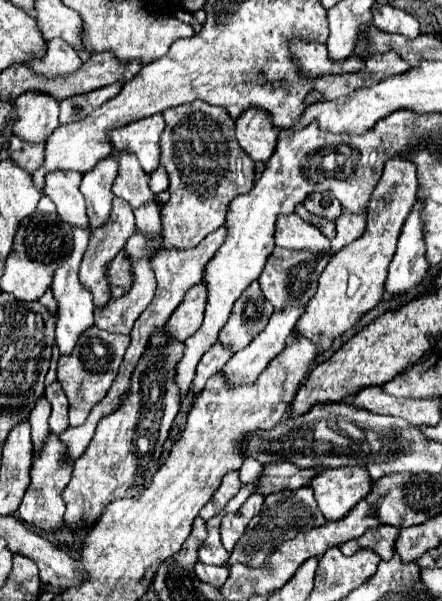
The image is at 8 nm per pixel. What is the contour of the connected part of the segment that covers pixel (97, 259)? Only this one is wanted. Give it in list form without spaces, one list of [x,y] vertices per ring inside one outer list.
[[[114,197],[112,201],[112,213],[110,213],[110,219],[106,221],[104,229],[96,229],[90,233],[90,247],[86,249],[84,257],[82,257],[82,263],[80,263],[80,281],[92,291],[94,295],[94,305],[104,305],[108,299],[110,299],[110,293],[108,293],[108,283],[106,283],[106,277],[104,277],[104,265],[108,261],[112,261],[112,257],[122,251],[124,247],[124,241],[136,231],[136,225],[134,225],[134,213],[132,213],[132,207],[126,203],[126,201],[120,201],[118,197]]]

